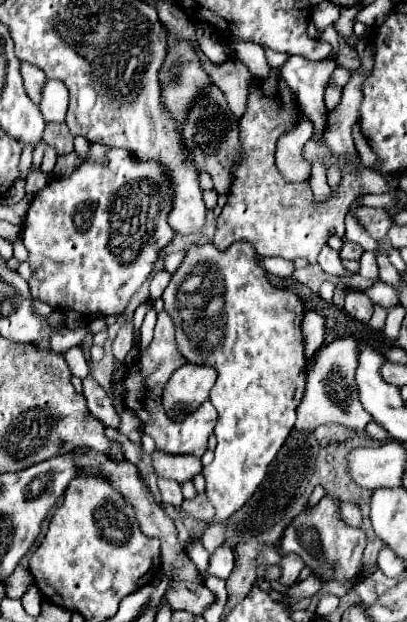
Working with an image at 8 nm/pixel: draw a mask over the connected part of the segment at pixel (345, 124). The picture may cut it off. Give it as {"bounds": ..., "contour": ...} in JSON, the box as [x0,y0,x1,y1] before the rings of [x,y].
{"bounds":[325,40,375,160],"contour":[[[367,40],[357,42],[355,50],[359,54],[361,66],[353,72],[351,82],[343,88],[343,96],[341,96],[339,106],[329,112],[329,132],[325,134],[327,146],[331,150],[337,150],[337,154],[341,154],[343,158],[347,156],[351,160],[355,156],[359,156],[355,142],[353,142],[353,136],[351,136],[351,130],[359,118],[359,106],[363,100],[361,88],[373,70],[373,56],[375,56],[375,50]]]}

